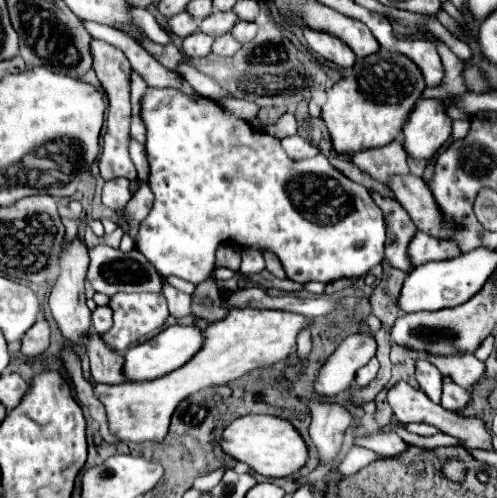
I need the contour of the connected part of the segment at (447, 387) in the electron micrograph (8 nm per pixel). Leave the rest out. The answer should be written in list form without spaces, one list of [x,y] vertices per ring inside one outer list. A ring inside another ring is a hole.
[[[448,377],[444,379],[444,395],[442,395],[442,407],[444,409],[460,413],[464,407],[470,405],[470,401],[472,401],[472,397],[466,389],[452,383]]]

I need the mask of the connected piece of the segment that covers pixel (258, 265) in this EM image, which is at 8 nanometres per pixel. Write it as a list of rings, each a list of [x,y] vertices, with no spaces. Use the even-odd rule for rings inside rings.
[[[242,249],[242,267],[240,273],[242,275],[254,275],[264,271],[264,257],[262,253],[258,253],[256,249]]]

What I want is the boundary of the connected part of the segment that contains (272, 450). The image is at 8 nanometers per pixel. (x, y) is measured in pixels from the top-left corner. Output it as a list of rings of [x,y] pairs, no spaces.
[[[244,415],[234,419],[224,429],[220,447],[228,457],[246,463],[254,473],[264,477],[290,477],[308,459],[308,449],[300,433],[288,421],[274,415]]]

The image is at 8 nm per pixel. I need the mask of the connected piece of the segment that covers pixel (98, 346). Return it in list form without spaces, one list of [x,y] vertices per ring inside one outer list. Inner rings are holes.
[[[100,337],[88,339],[88,357],[90,357],[90,371],[96,383],[106,383],[106,385],[120,385],[128,383],[130,379],[124,375],[124,357],[120,357],[114,351],[108,351],[104,343],[100,343]]]

